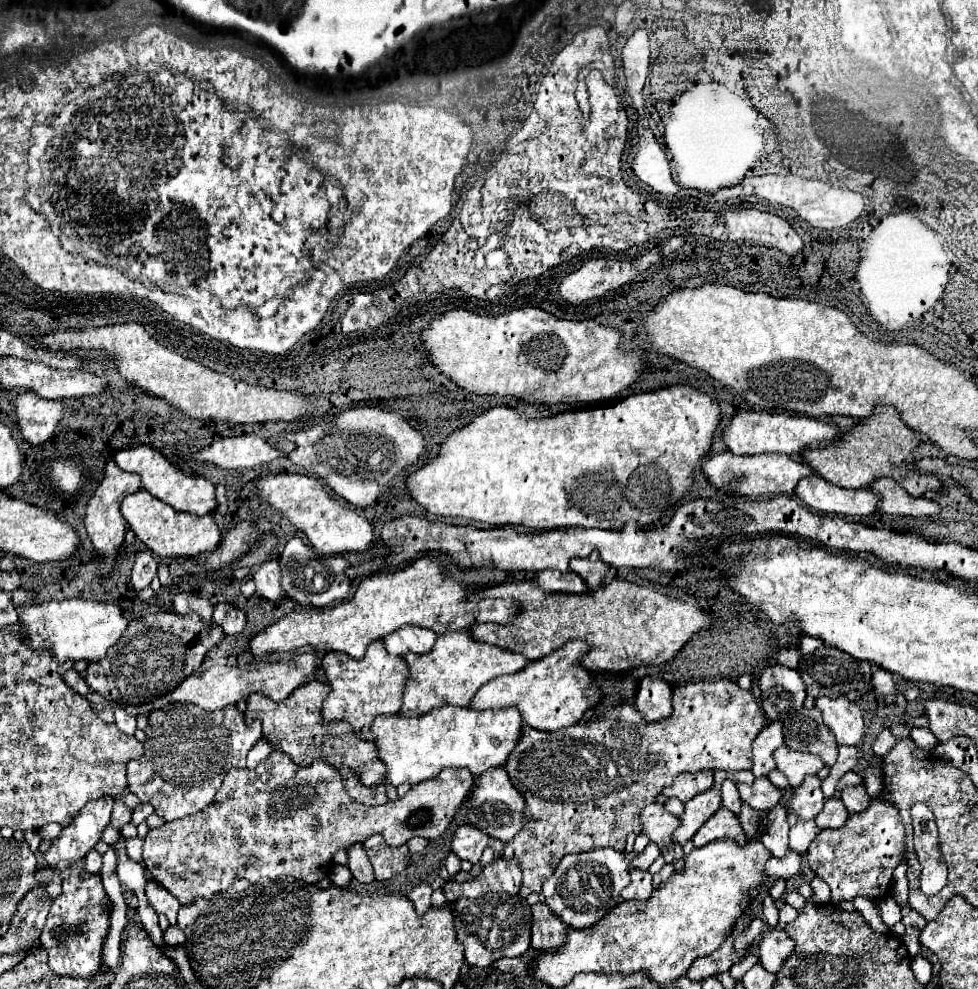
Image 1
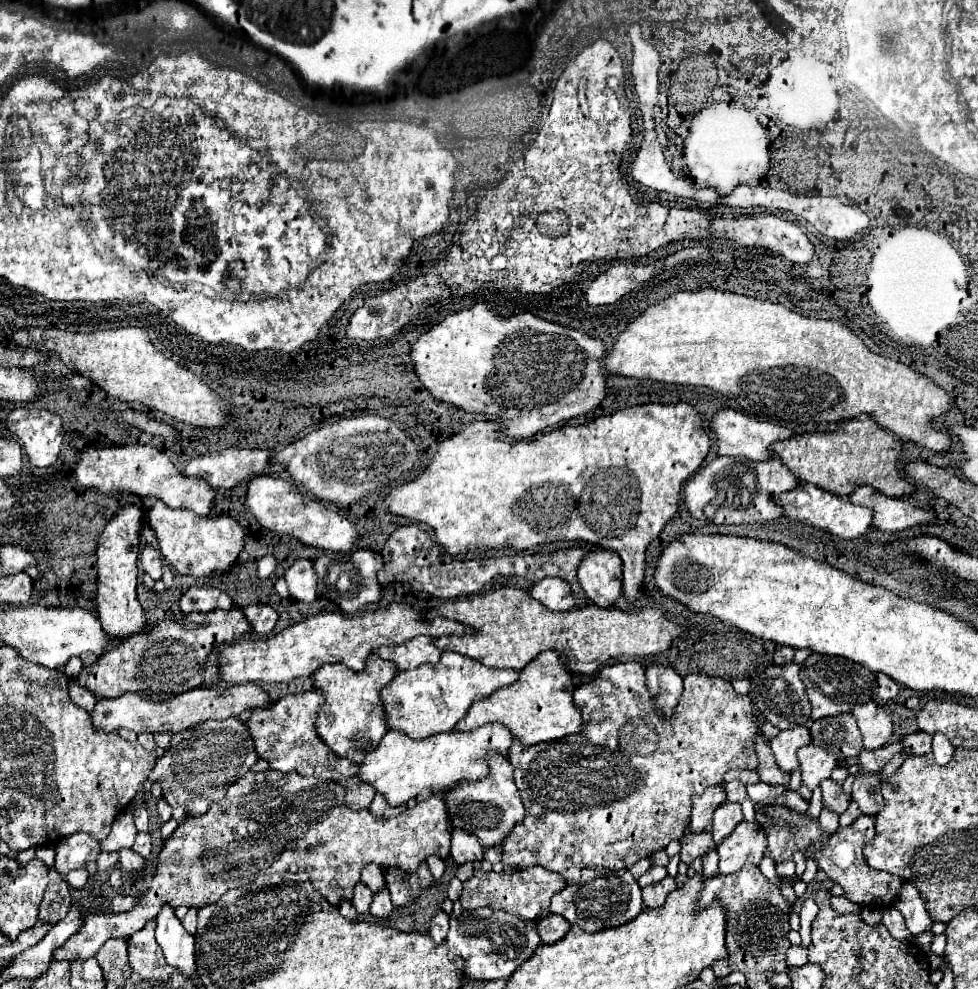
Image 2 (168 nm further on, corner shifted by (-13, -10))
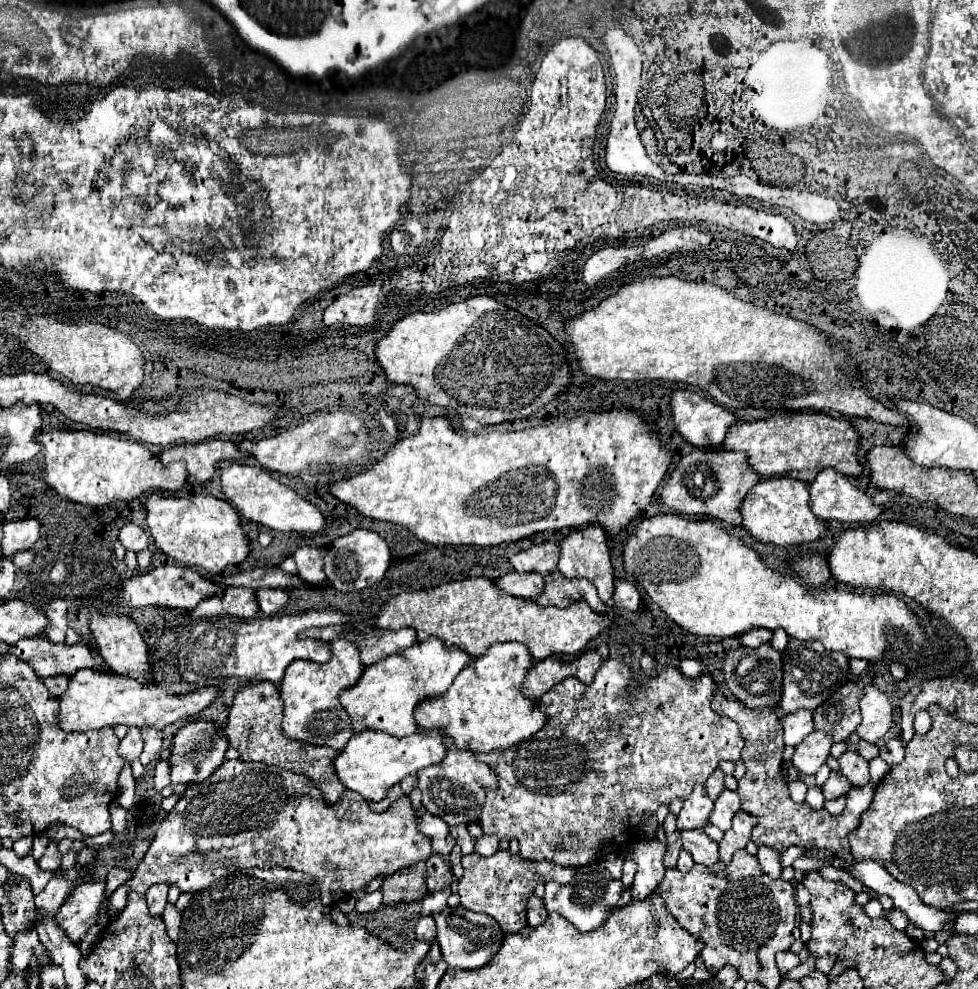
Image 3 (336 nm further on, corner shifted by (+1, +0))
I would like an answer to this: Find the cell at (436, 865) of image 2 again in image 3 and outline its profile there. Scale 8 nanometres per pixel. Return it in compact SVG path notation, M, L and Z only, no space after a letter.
M432 855L428 861L428 891L440 891L444 887L452 885L454 873L450 869L450 863L438 855Z

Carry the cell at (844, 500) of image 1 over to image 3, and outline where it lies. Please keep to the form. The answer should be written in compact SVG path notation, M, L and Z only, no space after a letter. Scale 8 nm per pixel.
M792 477L760 479L742 501L740 513L742 513L740 527L760 543L774 543L788 547L802 541L820 539L828 531L826 521L810 513L810 493L806 485Z

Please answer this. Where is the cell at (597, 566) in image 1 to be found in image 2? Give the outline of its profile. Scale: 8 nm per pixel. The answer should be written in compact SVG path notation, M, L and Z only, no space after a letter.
M594 549L580 561L578 583L600 609L610 607L622 593L622 561L616 553Z

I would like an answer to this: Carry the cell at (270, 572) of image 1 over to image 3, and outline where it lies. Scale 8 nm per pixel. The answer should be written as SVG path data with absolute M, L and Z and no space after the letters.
M300 547L294 553L296 565L298 565L298 577L308 581L310 585L318 585L326 581L324 573L324 557L326 557L326 547Z

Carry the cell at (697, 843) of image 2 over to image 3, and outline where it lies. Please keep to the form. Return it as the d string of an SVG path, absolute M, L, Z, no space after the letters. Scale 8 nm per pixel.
M682 831L680 839L696 863L706 867L718 863L718 843L712 841L704 831Z

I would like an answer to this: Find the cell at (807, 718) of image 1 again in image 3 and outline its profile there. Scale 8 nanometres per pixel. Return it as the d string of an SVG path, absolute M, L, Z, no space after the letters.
M868 671L856 681L844 685L836 697L828 699L814 711L814 727L832 733L834 741L846 741L862 721L858 701L866 685L872 683L874 673Z

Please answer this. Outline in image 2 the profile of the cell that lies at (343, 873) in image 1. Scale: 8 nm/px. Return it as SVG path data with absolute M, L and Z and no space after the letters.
M358 883L358 885L354 887L352 905L356 907L356 911L358 911L358 913L368 913L370 903L372 903L372 891L370 891L364 883Z

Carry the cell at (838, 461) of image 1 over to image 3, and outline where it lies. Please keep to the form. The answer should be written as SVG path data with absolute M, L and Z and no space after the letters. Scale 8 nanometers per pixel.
M786 413L758 421L738 421L726 433L720 449L742 451L748 455L752 469L764 477L792 477L804 483L814 481L816 473L832 467L846 477L858 477L862 465L856 457L858 433L846 419L834 419L826 413Z

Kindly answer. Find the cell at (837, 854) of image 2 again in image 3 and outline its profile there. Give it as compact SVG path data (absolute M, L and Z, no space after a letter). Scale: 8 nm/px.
M720 691L714 693L712 709L718 715L730 717L736 721L744 735L744 749L742 761L746 763L746 775L738 781L738 795L742 801L742 809L750 815L758 817L758 825L752 831L752 841L756 845L768 845L774 849L788 849L792 845L800 845L806 849L828 849L836 857L842 857L850 865L854 863L850 849L848 849L848 833L860 825L862 813L870 807L876 785L870 781L864 787L852 787L848 791L846 809L840 815L830 815L824 809L812 809L806 803L794 803L788 793L788 781L782 775L782 723L780 715L774 707L750 709L742 701L734 699L732 695L724 695Z

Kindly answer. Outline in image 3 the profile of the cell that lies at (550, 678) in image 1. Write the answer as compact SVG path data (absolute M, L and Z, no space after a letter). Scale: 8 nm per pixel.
M492 643L484 655L474 657L470 665L458 673L448 691L418 703L414 719L420 733L442 729L444 735L452 737L458 749L470 749L474 753L508 749L514 743L528 739L546 723L546 715L538 709L538 703L520 693L530 663L532 657L524 645Z

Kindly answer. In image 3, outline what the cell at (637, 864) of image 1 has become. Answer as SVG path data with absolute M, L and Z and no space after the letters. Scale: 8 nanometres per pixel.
M624 861L624 867L622 867L622 887L628 889L634 881L634 875L636 875L636 865L634 861Z

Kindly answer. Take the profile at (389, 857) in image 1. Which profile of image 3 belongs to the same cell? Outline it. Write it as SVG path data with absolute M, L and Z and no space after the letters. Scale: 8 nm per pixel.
M422 861L386 877L382 885L384 905L412 903L422 899L426 893L426 863Z

